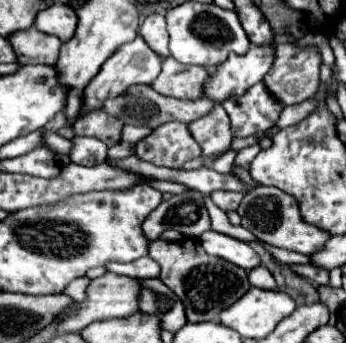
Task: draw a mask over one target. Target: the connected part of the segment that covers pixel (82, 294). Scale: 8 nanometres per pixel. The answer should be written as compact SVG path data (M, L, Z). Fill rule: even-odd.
M88 277L74 279L74 281L70 283L70 287L66 287L62 293L64 293L64 295L68 295L72 301L82 303L82 301L86 299L86 287L88 287L88 283L90 283L90 279L88 279Z

